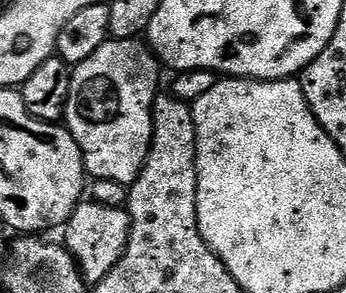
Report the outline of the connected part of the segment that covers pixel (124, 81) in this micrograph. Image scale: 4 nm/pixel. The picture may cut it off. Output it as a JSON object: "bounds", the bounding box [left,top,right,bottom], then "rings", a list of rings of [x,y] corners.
{"bounds":[63,39,162,187],"rings":[[[109,39],[105,45],[98,47],[98,51],[94,51],[94,55],[90,55],[90,59],[86,59],[82,64],[75,66],[75,68],[72,69],[70,95],[68,96],[66,107],[64,108],[63,120],[66,122],[68,132],[72,134],[73,139],[76,140],[78,147],[82,151],[82,155],[84,156],[84,167],[89,178],[114,179],[114,183],[122,183],[129,187],[138,179],[138,175],[146,163],[148,152],[152,146],[152,104],[158,95],[158,90],[161,88],[161,86],[159,87],[160,69],[162,70],[162,65],[156,54],[140,39],[133,39],[130,41]]]}

